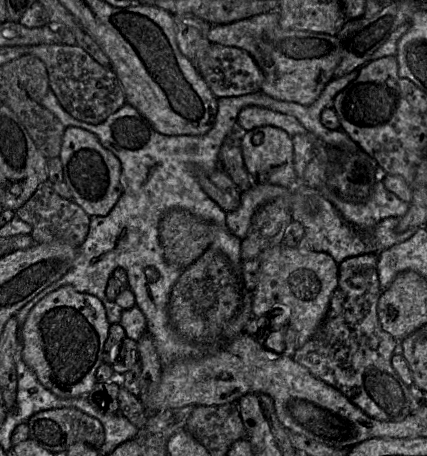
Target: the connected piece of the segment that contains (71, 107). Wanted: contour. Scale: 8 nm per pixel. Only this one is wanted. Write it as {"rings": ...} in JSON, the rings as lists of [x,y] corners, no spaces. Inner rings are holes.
{"rings":[[[41,44],[28,46],[26,52],[26,55],[36,56],[45,64],[50,89],[74,118],[99,124],[126,103],[123,88],[112,68],[100,65],[78,45]]]}

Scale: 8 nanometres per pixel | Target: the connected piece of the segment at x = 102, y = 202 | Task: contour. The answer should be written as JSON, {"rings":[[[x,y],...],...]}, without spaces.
{"rings":[[[74,126],[65,128],[59,157],[63,181],[73,195],[72,200],[90,217],[109,214],[123,192],[120,160],[101,145],[95,134]]]}

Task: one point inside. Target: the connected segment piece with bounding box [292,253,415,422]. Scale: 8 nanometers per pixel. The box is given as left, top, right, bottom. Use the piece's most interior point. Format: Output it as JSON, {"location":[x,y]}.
{"location":[349,351]}

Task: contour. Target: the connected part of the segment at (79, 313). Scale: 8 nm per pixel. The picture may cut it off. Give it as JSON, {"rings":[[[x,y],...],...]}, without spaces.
{"rings":[[[63,286],[59,289],[51,292],[47,296],[45,296],[42,300],[40,300],[29,312],[22,329],[22,337],[23,337],[23,348],[21,351],[21,356],[25,364],[34,372],[39,382],[50,392],[61,397],[61,398],[77,398],[77,397],[85,397],[96,384],[96,371],[98,367],[104,363],[103,353],[104,353],[104,344],[108,337],[110,324],[107,320],[105,309],[101,301],[86,293],[80,293],[76,291],[72,286]]]}

